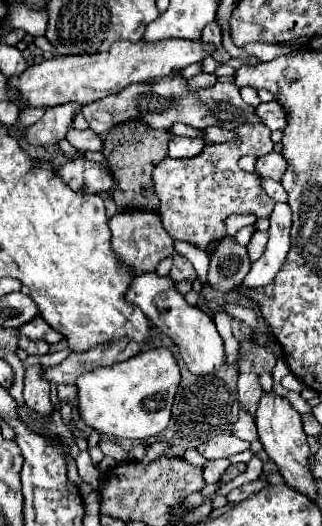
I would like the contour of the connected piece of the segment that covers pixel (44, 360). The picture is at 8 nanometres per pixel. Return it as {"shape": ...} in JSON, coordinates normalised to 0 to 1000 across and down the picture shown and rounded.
{"shape":[[[205,662],[193,667],[171,669],[165,673],[146,673],[134,677],[90,677],[81,684],[71,686],[75,702],[99,696],[102,692],[121,692],[137,700],[152,696],[177,694],[205,683],[224,667],[214,662]]]}

